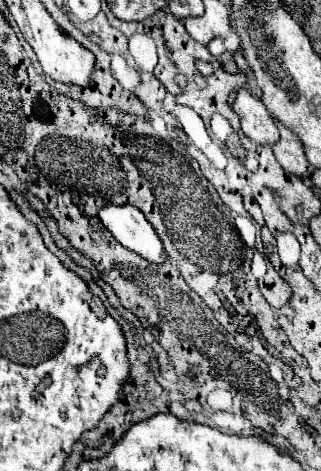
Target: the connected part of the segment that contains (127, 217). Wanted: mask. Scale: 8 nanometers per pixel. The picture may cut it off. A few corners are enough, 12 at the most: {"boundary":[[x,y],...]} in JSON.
{"boundary":[[107,205],[99,219],[127,249],[153,265],[169,255],[133,205]]}

